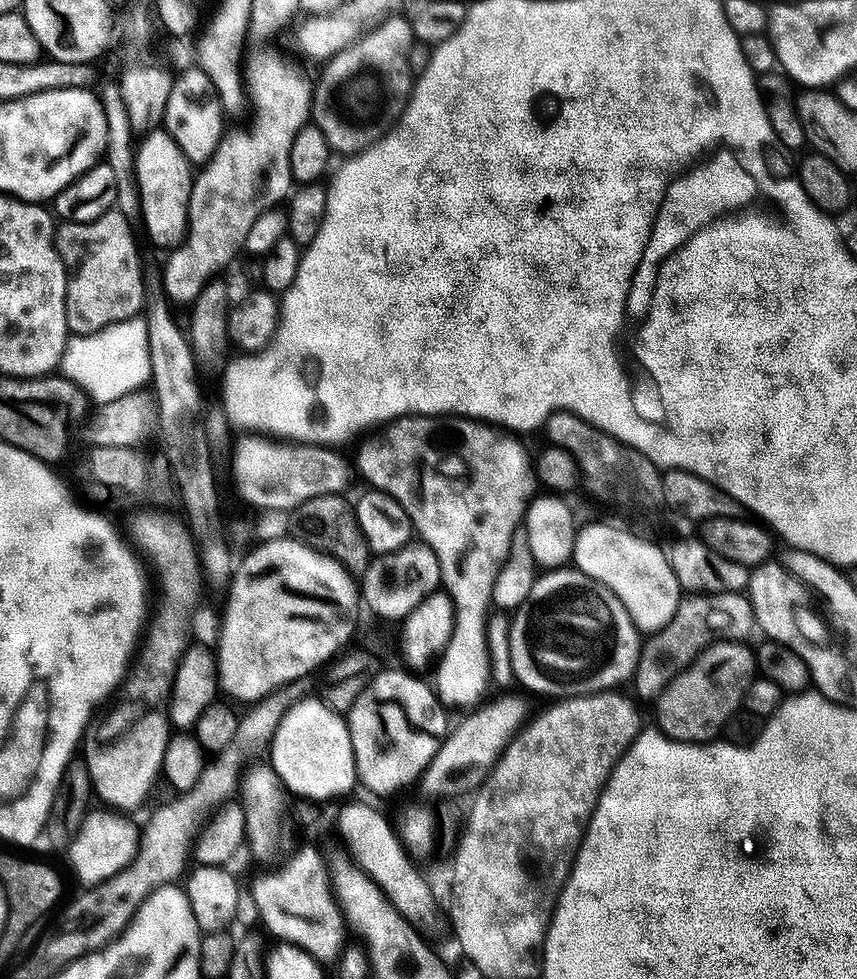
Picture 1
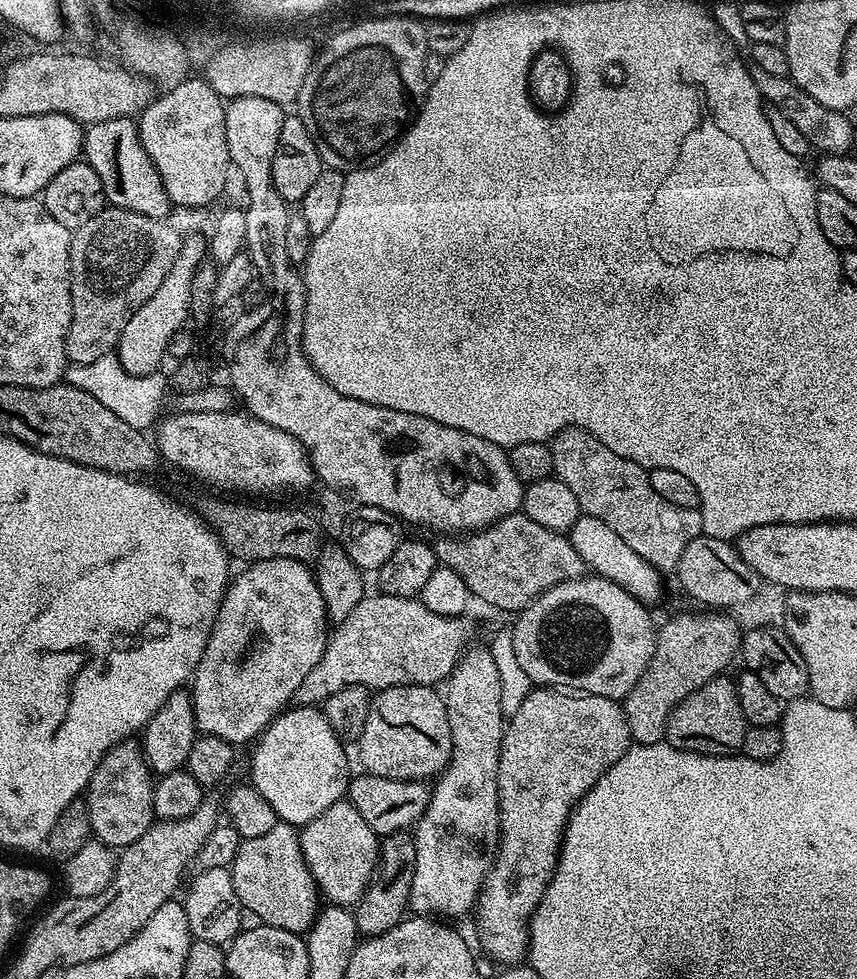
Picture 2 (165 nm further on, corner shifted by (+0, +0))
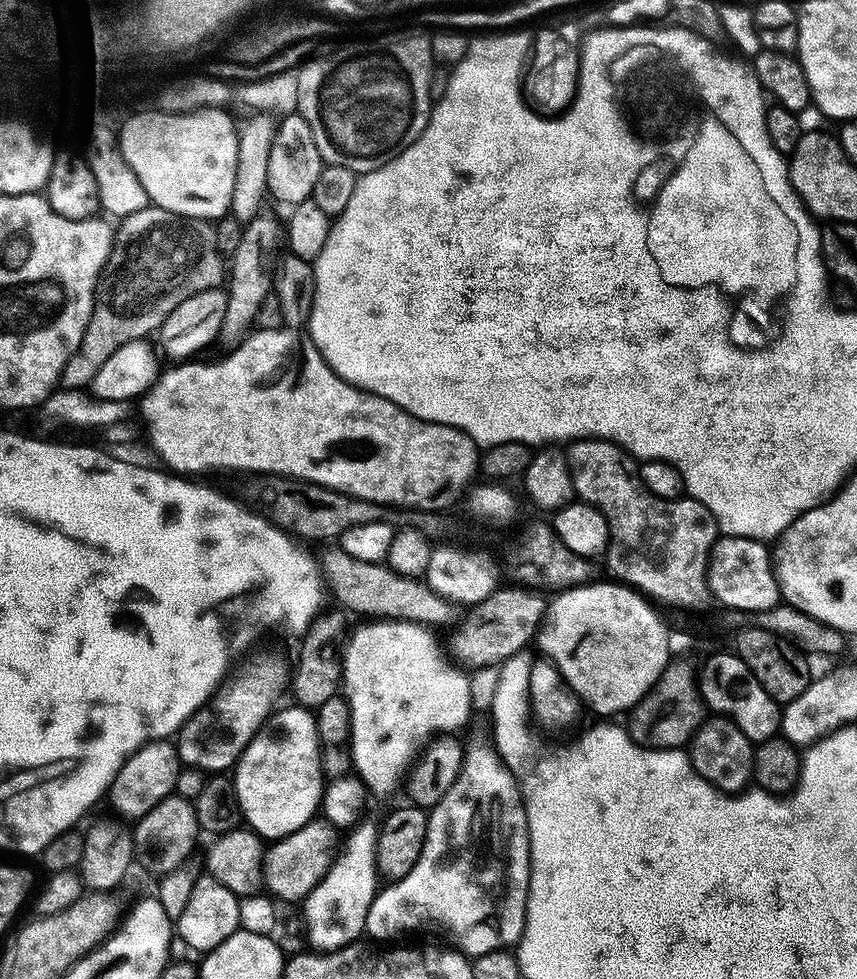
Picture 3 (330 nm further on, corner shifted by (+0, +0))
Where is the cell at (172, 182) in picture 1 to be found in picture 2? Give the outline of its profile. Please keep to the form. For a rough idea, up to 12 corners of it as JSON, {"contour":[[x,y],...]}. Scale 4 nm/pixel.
{"contour":[[127,116],[87,125],[109,205],[164,220],[170,201]]}

